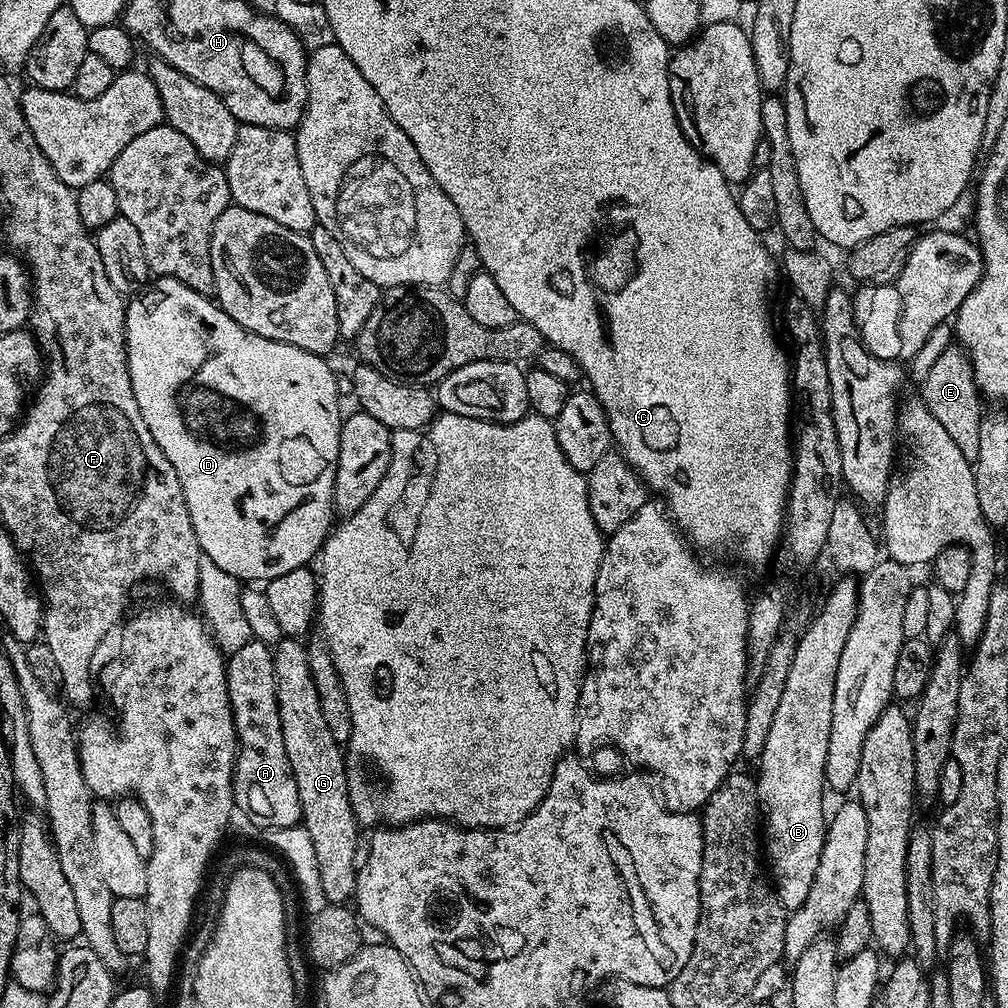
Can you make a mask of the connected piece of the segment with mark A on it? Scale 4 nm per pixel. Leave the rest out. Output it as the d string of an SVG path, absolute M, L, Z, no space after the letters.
M258 639L247 640L242 650L227 657L226 682L228 697L232 707L232 717L236 727L236 768L232 772L232 794L237 809L244 811L244 816L260 828L295 828L302 820L302 802L298 796L298 782L290 770L290 758L286 758L286 745L282 742L282 726L278 714L278 694L274 678L273 649Z

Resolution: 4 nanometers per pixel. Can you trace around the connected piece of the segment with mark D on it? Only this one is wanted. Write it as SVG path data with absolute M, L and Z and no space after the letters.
M169 276L155 277L143 291L127 301L124 331L128 338L128 369L138 410L142 410L142 418L154 442L158 442L170 466L174 466L178 482L182 482L186 510L190 510L190 522L194 522L194 534L198 538L201 553L208 556L214 566L226 570L226 574L235 576L241 582L267 582L278 578L278 574L311 565L311 560L323 549L324 542L334 527L332 495L338 466L342 411L340 412L340 392L336 389L336 376L327 364L329 361L298 346L262 338L238 326L238 322L234 322L230 314L220 309L215 299L198 294L190 290L190 286L178 282L178 278Z

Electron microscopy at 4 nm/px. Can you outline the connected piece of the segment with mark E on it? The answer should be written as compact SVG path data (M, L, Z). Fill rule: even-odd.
M951 346L939 355L934 366L930 367L929 374L919 385L919 399L938 420L939 425L950 434L951 440L962 450L964 458L971 462L978 458L978 445L982 438L982 418L986 408L982 406L980 389L976 387L974 370L968 353L959 346Z

